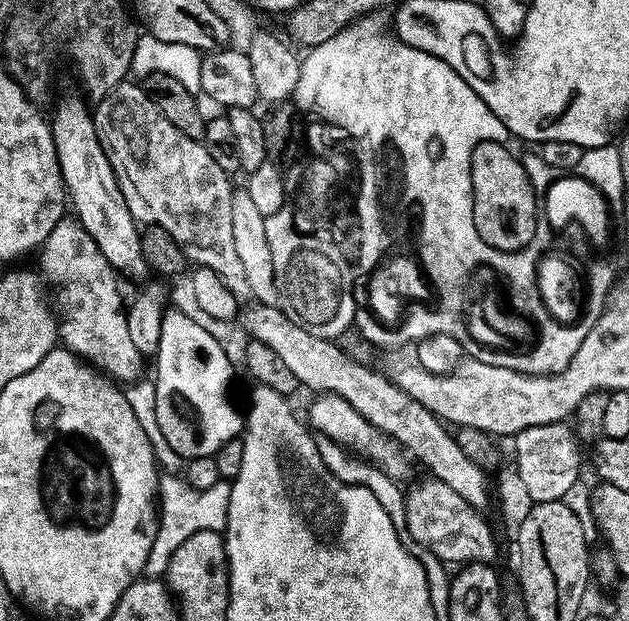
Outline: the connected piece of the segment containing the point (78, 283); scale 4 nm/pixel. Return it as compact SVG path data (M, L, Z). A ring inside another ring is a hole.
M64 216L42 243L41 254L41 277L58 286L53 301L60 319L58 337L61 345L119 383L129 384L141 379L144 355L128 336L126 310L118 291L120 278L108 260L104 260L104 252L96 248L96 240L84 232L77 218Z

